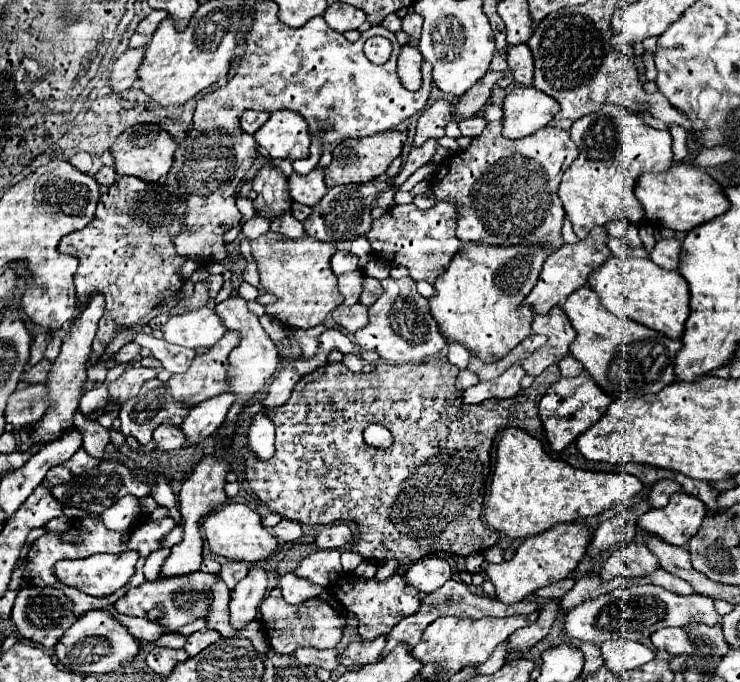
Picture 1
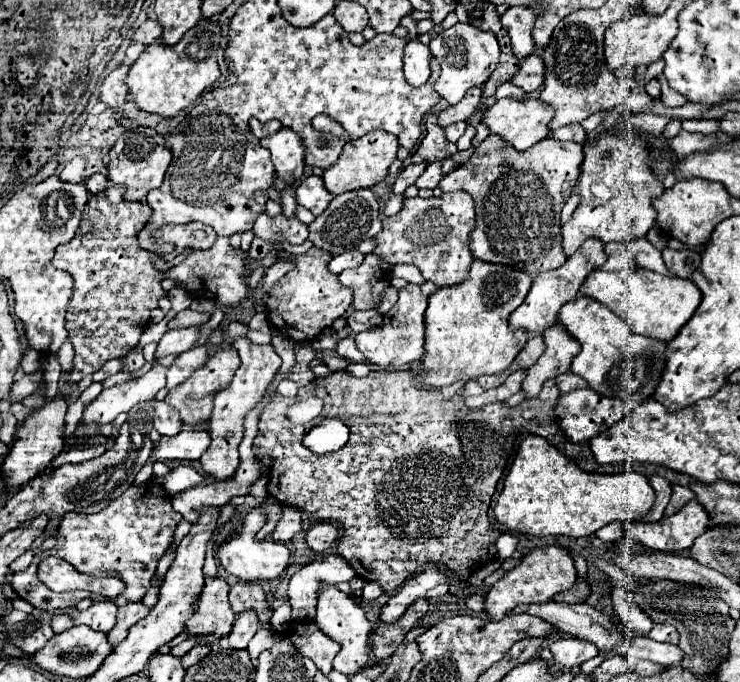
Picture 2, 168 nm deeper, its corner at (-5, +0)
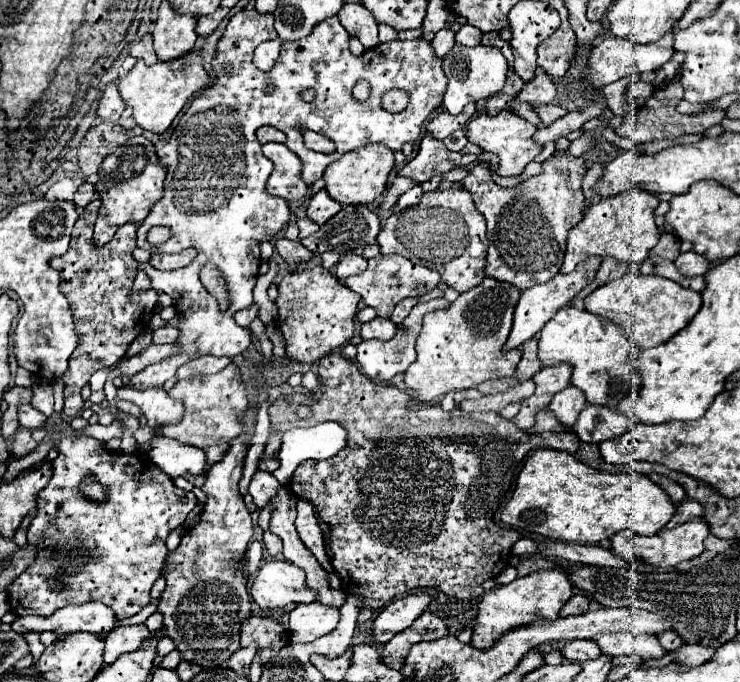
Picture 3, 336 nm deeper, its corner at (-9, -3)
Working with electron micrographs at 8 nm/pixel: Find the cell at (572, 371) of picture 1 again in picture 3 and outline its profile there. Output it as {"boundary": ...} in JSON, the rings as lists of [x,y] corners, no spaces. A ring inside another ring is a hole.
{"boundary":[[[569,384],[567,388],[563,388],[561,392],[557,392],[549,404],[549,410],[553,410],[553,414],[557,416],[557,420],[565,426],[573,426],[579,412],[587,406],[587,398],[581,390],[577,390],[573,384]]]}

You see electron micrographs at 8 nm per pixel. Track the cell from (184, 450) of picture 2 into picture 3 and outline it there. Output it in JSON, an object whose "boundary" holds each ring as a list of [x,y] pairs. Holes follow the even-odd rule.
{"boundary":[[[161,434],[153,436],[153,440],[151,440],[149,458],[157,468],[161,468],[171,478],[183,476],[187,472],[203,474],[205,466],[207,466],[207,458],[205,458],[203,450],[181,444],[177,440],[161,436]]]}

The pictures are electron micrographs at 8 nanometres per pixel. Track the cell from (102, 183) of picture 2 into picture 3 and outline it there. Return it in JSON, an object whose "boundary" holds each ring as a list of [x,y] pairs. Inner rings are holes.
{"boundary":[[[83,182],[83,184],[79,186],[79,190],[77,190],[73,202],[75,202],[79,208],[85,208],[85,206],[87,206],[91,200],[95,200],[95,198],[97,198],[97,190],[95,190],[95,186],[89,184],[89,182]]]}

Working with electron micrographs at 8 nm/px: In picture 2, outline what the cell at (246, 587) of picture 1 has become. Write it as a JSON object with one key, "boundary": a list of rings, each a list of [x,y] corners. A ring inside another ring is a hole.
{"boundary":[[[245,611],[245,615],[239,615],[235,619],[233,631],[229,635],[229,647],[231,649],[247,649],[247,643],[251,637],[259,631],[259,621],[255,611]]]}

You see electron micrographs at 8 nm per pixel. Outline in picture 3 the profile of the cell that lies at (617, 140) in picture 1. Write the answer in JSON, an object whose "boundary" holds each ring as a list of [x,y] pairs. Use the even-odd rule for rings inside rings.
{"boundary":[[[627,190],[611,198],[601,198],[599,202],[585,208],[585,214],[577,226],[569,230],[567,252],[561,266],[561,272],[567,274],[575,270],[577,262],[597,254],[601,258],[613,256],[629,264],[631,272],[639,272],[639,264],[649,256],[651,248],[659,242],[659,228],[655,224],[653,210],[657,208],[659,198],[645,190]]]}

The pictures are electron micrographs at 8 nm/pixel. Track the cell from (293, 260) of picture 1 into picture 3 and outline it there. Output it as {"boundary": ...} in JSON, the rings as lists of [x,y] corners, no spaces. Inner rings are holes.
{"boundary":[[[315,266],[299,274],[287,274],[279,282],[279,298],[275,300],[279,308],[277,326],[283,332],[285,348],[291,360],[297,362],[317,362],[325,354],[347,344],[353,336],[353,318],[357,312],[361,296],[343,286],[329,270]]]}

